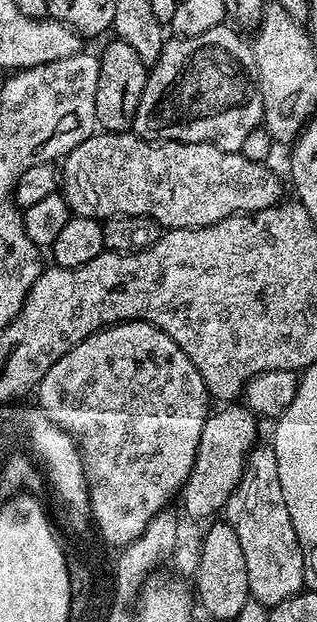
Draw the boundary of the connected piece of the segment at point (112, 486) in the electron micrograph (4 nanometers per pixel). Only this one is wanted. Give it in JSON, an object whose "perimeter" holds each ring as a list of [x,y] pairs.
{"perimeter":[[[129,321],[118,323],[110,327],[105,327],[103,331],[95,331],[86,341],[74,345],[66,357],[54,361],[50,369],[42,377],[39,387],[35,390],[35,402],[43,411],[49,421],[66,432],[76,444],[80,452],[81,464],[84,467],[85,481],[89,495],[89,505],[91,507],[91,522],[95,530],[115,549],[128,547],[135,539],[142,537],[146,525],[154,521],[154,517],[159,511],[165,510],[172,498],[179,496],[184,489],[184,482],[190,477],[190,469],[194,469],[194,457],[198,453],[198,441],[202,437],[202,425],[206,425],[210,414],[210,396],[206,385],[202,381],[202,373],[194,369],[194,361],[174,345],[174,341],[162,329],[158,329],[152,323],[137,323]]]}

